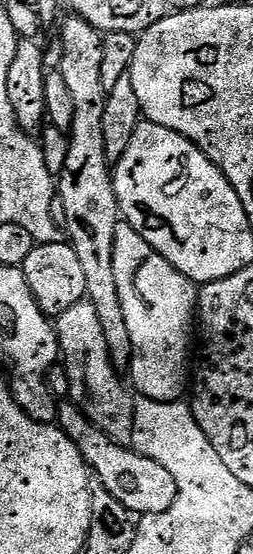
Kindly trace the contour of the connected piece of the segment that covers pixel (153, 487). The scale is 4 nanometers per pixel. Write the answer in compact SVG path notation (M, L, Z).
M71 403L61 404L58 409L58 427L76 444L98 484L106 487L106 491L110 491L110 495L114 495L114 499L118 499L118 503L122 503L122 507L129 509L133 515L161 513L175 506L174 475L170 475L170 471L166 471L162 463L154 463L154 459L137 453L135 449L111 441L80 410L80 406Z

